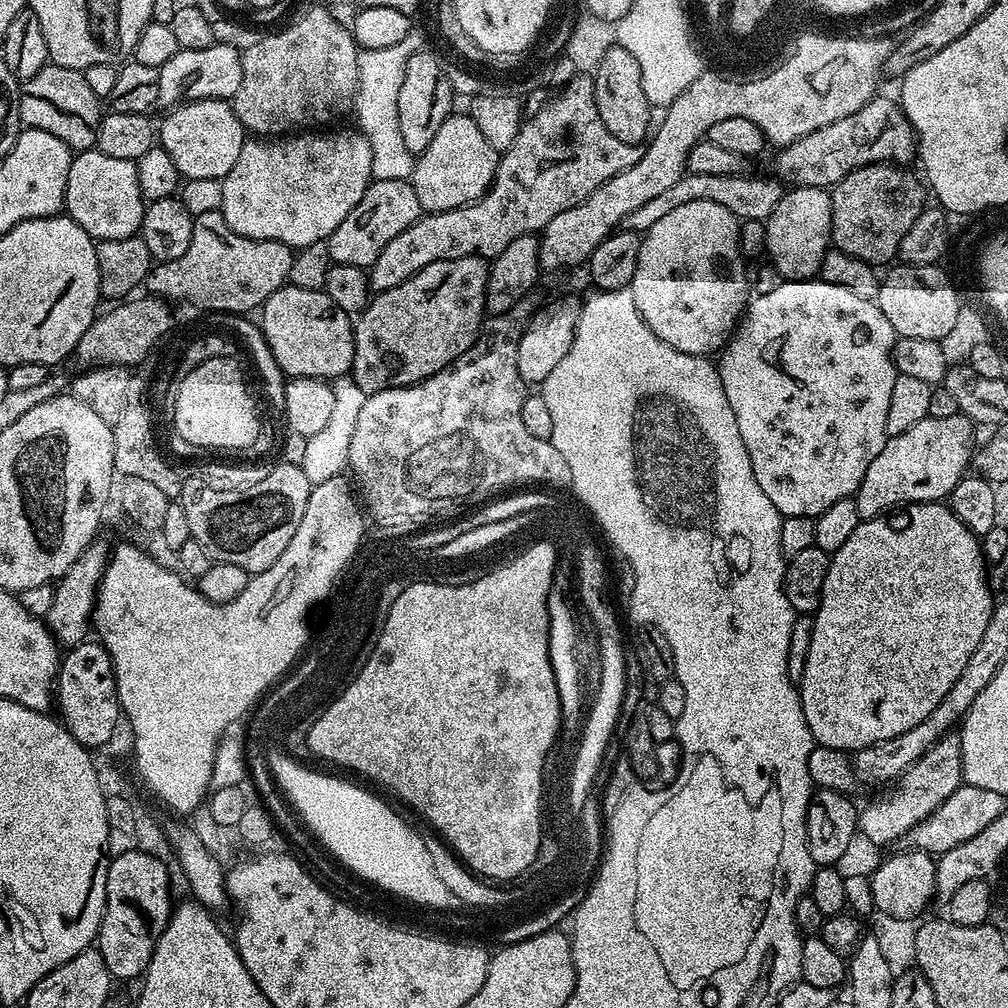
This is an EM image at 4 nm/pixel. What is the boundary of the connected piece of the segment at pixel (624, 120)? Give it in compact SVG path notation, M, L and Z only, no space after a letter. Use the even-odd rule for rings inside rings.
M619 46L607 50L594 73L594 83L598 118L602 118L602 126L606 126L606 130L610 130L618 142L643 145L649 139L654 124L653 109L646 98L646 90L642 90L642 70L638 70L634 54Z

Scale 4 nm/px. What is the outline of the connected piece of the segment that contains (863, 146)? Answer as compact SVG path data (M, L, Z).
M874 98L868 103L867 108L854 110L854 114L846 114L846 118L838 118L838 122L830 122L830 126L822 126L822 130L814 130L786 147L779 149L775 154L776 161L772 168L775 179L788 186L799 186L801 188L826 188L831 190L846 174L850 174L859 168L865 168L871 164L893 163L897 166L907 165L907 160L913 159L914 133L912 123L908 115L900 108L899 103Z

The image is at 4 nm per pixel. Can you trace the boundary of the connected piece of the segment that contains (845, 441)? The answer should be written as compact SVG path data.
M819 278L810 280L785 280L782 286L776 287L771 294L753 295L740 318L736 331L728 338L718 356L718 367L722 378L722 390L726 390L726 398L730 402L730 410L734 410L734 419L738 421L738 434L742 434L742 443L746 446L746 454L750 454L750 466L754 466L754 478L758 478L758 486L762 486L762 494L774 502L785 516L822 515L834 502L842 502L847 496L855 497L862 486L862 478L866 478L866 470L870 470L870 462L882 454L882 446L890 439L886 430L886 413L890 410L890 393L894 390L894 382L898 375L896 363L892 360L892 351L898 337L894 326L886 319L886 314L876 305L875 300L861 298L846 290L846 286L834 286Z

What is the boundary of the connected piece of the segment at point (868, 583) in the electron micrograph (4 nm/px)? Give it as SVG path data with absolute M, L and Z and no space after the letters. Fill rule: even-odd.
M947 503L910 504L891 514L876 516L873 520L861 520L858 530L854 530L848 541L838 546L836 552L831 553L826 570L826 582L822 586L820 605L812 616L810 654L806 654L806 666L798 687L802 714L806 714L806 726L810 726L813 741L822 748L833 748L845 754L854 754L859 748L877 744L886 738L898 738L906 734L906 730L914 730L914 726L918 726L918 722L922 722L922 718L926 718L930 710L934 710L934 706L938 706L942 698L950 694L954 682L958 682L958 677L966 670L970 654L978 650L978 642L982 642L986 626L990 626L994 589L988 582L989 571L989 565L984 559L981 537L973 534L952 513Z

